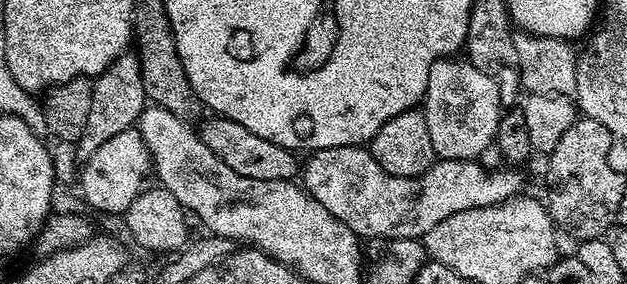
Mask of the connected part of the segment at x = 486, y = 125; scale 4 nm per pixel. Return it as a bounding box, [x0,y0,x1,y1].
[424,57,504,162]

